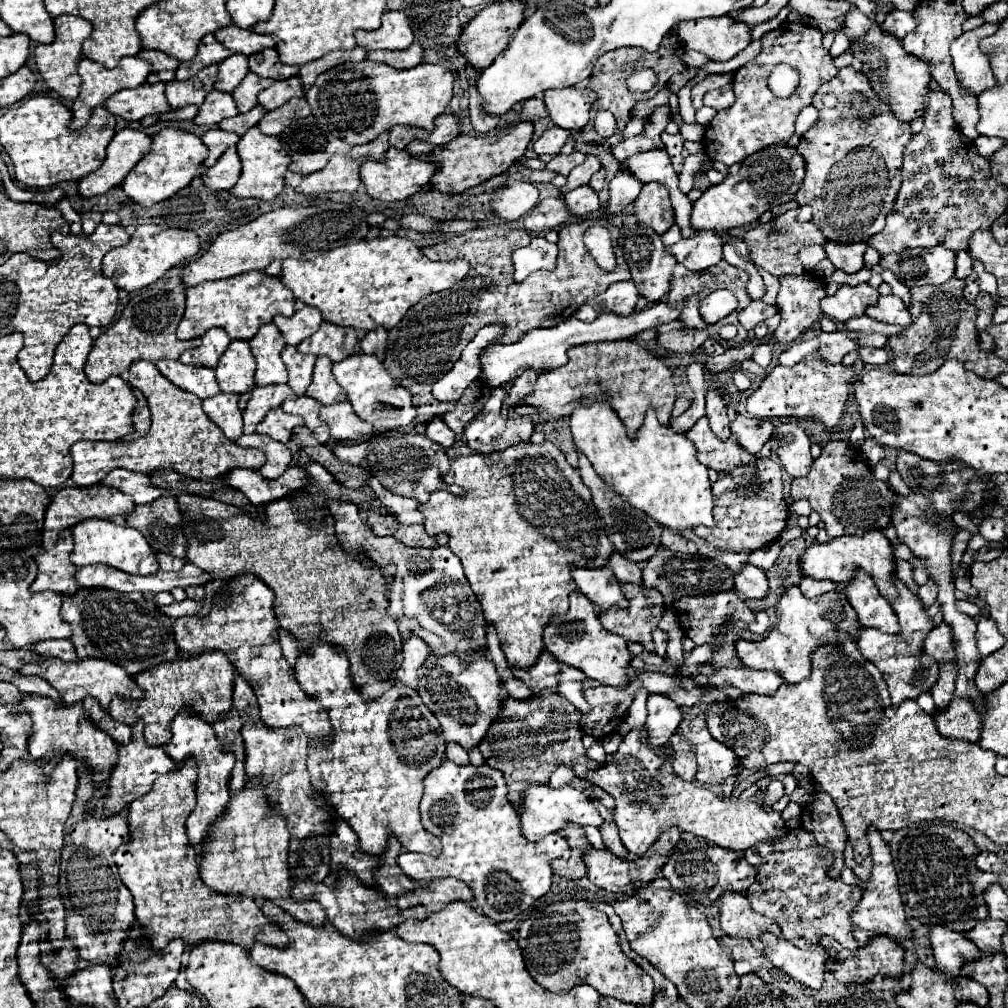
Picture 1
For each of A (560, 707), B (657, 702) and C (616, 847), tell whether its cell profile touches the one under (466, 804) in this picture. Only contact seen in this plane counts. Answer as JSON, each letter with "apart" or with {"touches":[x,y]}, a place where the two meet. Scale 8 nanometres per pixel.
{"A":{"touches":[504,781]},"B":"apart","C":"apart"}

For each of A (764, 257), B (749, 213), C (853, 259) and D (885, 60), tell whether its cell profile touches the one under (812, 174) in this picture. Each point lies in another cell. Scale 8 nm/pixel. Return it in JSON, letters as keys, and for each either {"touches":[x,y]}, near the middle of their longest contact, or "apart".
{"A":{"touches":[820,229]},"B":{"touches":[805,170]},"C":{"touches":[847,244]},"D":{"touches":[868,80]}}

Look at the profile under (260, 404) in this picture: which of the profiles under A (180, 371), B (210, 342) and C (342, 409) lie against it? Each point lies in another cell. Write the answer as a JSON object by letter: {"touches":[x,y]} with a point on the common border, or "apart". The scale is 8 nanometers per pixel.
{"A":"apart","B":"apart","C":"apart"}

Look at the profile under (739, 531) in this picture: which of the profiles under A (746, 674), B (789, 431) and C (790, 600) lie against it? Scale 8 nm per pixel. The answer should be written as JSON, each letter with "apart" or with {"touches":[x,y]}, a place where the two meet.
{"A":"apart","B":{"touches":[777,459]},"C":"apart"}

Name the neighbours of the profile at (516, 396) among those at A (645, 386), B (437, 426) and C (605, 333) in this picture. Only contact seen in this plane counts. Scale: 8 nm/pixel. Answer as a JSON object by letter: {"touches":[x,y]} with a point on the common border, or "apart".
{"A":{"touches":[532,390]},"B":"apart","C":{"touches":[522,372]}}

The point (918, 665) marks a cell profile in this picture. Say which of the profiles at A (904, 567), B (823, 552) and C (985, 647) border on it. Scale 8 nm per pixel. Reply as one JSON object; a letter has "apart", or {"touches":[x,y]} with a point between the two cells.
{"A":{"touches":[905,584]},"B":{"touches":[896,589]},"C":"apart"}

